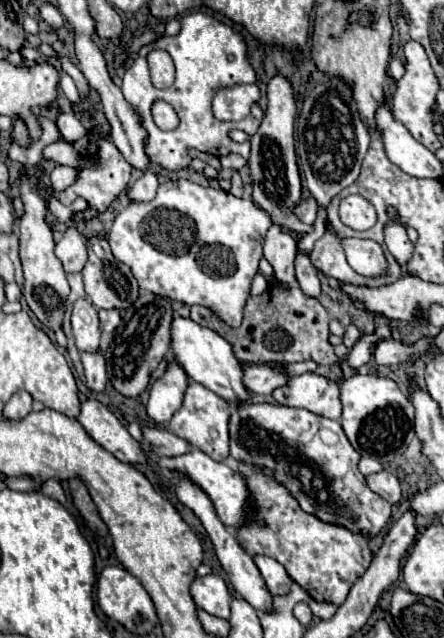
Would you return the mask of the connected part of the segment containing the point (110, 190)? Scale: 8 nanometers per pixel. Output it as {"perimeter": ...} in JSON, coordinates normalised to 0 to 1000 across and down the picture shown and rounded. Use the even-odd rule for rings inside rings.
{"perimeter":[[[216,199],[216,205],[207,208],[212,212],[212,221],[216,221],[216,240],[203,243],[198,249],[212,255],[207,265],[176,265],[176,274],[171,274],[171,284],[144,296],[135,303],[135,315],[144,321],[162,321],[176,309],[194,312],[198,315],[198,324],[221,324],[225,331],[243,328],[252,321],[252,315],[284,299],[288,293],[288,284],[293,284],[293,274],[297,274],[297,262],[288,259],[288,252],[279,252],[275,240],[261,234],[261,227],[252,224],[252,218],[243,212],[230,208],[230,199]]]}

